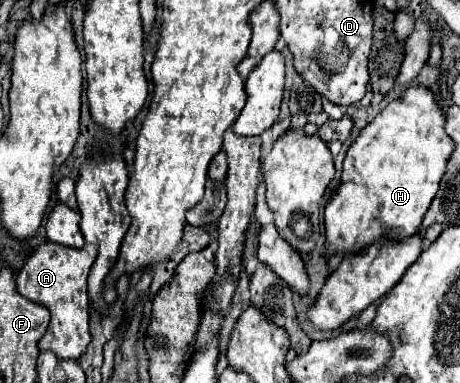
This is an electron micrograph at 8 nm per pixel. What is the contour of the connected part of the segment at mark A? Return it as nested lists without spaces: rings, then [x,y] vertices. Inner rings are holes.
[[[46,241],[30,255],[22,271],[18,273],[16,277],[18,293],[34,303],[48,307],[52,315],[50,327],[38,345],[42,353],[52,351],[58,359],[72,359],[72,361],[76,361],[86,353],[86,347],[92,337],[88,329],[90,305],[86,305],[88,303],[86,281],[94,261],[96,261],[94,245],[84,245],[82,249],[70,249],[70,247]]]

